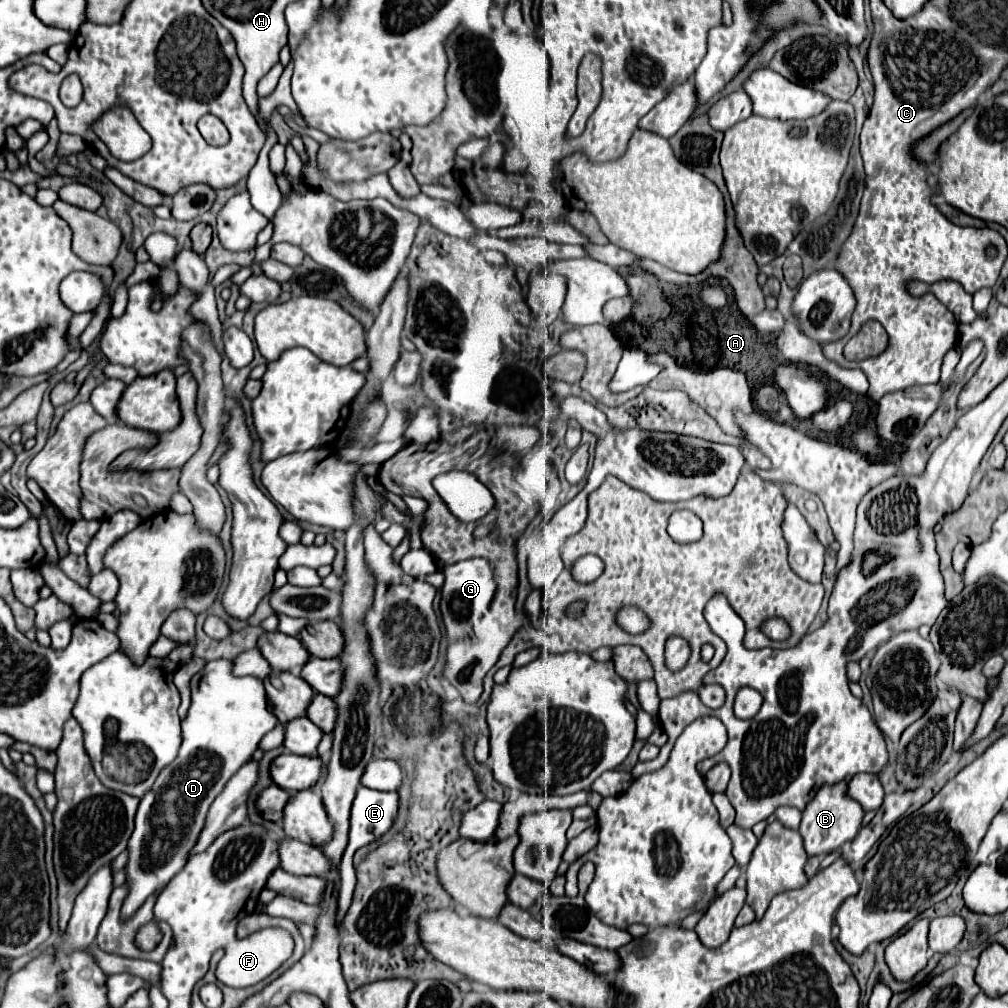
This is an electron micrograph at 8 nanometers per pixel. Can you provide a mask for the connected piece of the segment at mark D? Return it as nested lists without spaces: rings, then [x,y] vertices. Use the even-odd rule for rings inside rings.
[[[215,659],[191,679],[191,707],[181,721],[183,743],[179,755],[159,773],[135,815],[135,831],[127,845],[125,885],[129,893],[121,907],[123,921],[131,919],[147,897],[161,891],[185,867],[205,827],[213,799],[253,759],[265,733],[279,723],[269,711],[263,681],[253,675],[233,675],[233,665],[231,659]]]

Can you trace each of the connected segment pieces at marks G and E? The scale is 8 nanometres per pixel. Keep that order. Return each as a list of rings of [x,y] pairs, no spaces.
[[[465,559],[457,561],[443,571],[445,585],[441,589],[441,615],[447,629],[449,643],[469,637],[475,621],[485,613],[489,607],[493,593],[495,593],[495,579],[493,579],[493,565],[487,559]]]
[[[361,785],[351,807],[349,845],[343,853],[341,863],[353,863],[353,855],[357,849],[381,839],[395,825],[397,811],[399,811],[397,793],[373,791]]]

